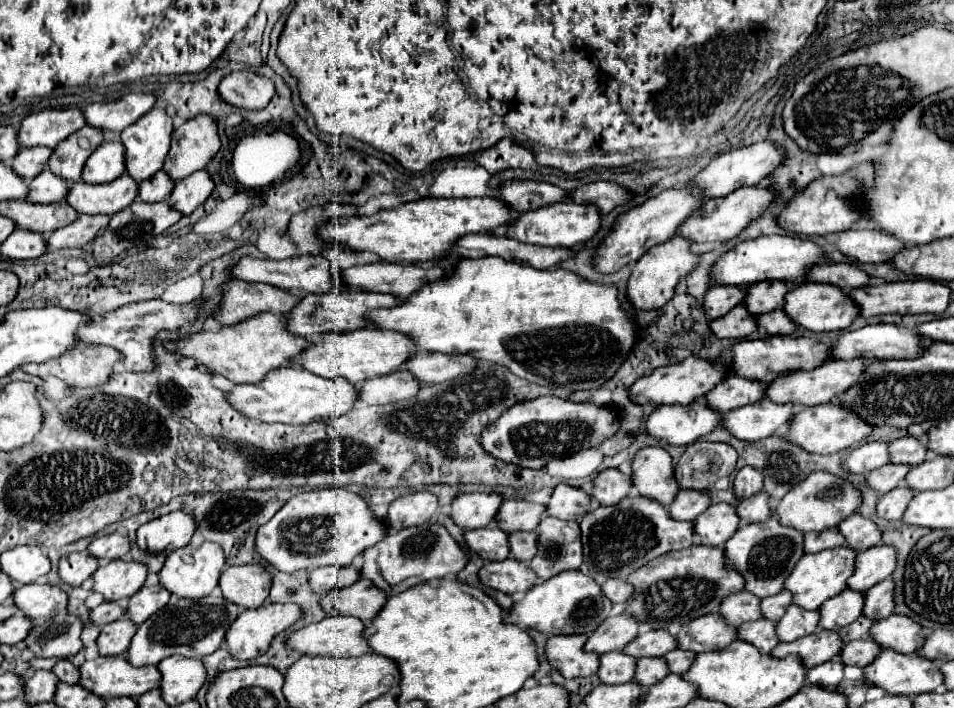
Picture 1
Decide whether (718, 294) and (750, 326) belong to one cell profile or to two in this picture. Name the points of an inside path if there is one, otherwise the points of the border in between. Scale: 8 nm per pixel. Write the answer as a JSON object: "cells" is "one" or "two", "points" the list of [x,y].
{"cells":"two","points":[[710,320],[719,319],[719,317],[723,317],[723,315],[730,313],[731,309],[734,309],[735,307],[737,307],[737,305],[743,304]]}

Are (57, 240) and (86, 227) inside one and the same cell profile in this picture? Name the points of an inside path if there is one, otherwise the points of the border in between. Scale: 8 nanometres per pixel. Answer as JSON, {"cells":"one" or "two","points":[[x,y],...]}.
{"cells":"one","points":[[73,230]]}

